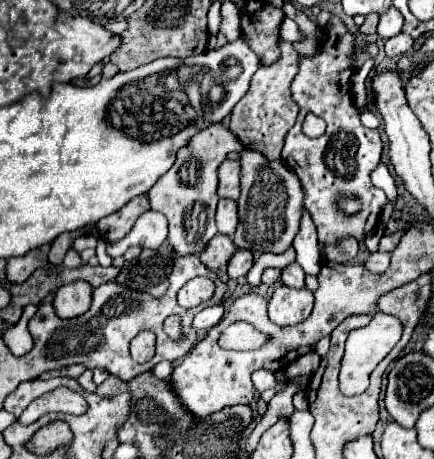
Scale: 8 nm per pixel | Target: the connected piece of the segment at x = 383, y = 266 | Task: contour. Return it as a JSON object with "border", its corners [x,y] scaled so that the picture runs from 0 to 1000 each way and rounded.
{"border":[[[876,547],[857,551],[848,560],[848,569],[843,569],[843,586],[853,586],[853,590],[889,590],[894,586],[894,560],[899,560],[899,551],[876,551]]]}

